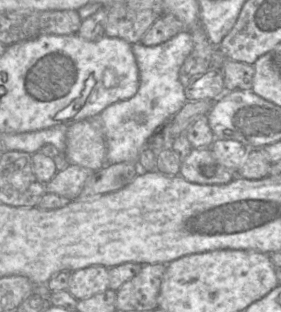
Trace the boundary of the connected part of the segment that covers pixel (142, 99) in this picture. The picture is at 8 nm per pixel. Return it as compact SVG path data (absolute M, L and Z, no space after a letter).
M188 30L158 45L144 46L137 42L131 47L139 70L138 91L129 99L109 105L97 116L106 138L107 164L134 162L138 165L139 154L153 134L187 102L179 70L193 48Z

